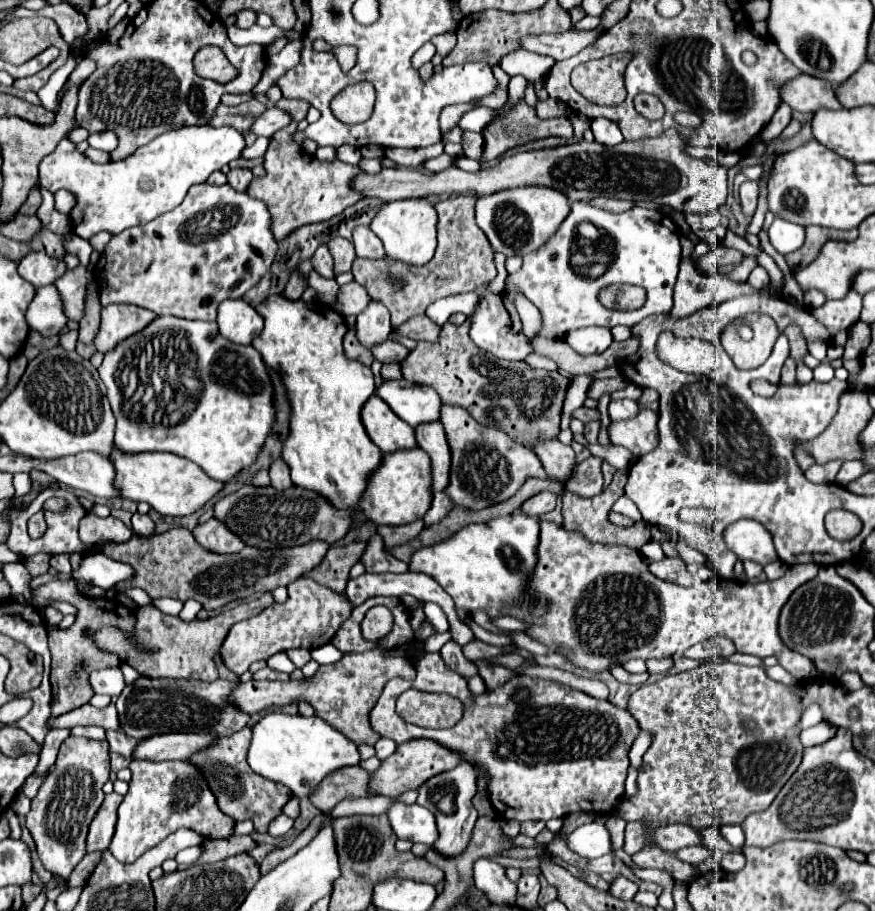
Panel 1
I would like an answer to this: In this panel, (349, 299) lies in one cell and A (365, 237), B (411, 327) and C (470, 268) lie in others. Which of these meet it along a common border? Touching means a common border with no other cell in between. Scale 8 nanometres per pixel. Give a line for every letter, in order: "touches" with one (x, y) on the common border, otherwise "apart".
A: apart
B: apart
C: touches (364, 288)

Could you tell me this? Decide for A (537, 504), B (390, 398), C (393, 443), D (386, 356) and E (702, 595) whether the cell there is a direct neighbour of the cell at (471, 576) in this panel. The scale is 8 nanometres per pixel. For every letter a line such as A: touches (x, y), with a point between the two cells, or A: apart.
A: touches (528, 514)
B: apart
C: apart
D: apart
E: touches (531, 586)

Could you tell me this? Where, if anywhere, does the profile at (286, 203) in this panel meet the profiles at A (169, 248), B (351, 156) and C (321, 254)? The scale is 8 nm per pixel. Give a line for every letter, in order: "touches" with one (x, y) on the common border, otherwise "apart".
A: touches (268, 210)
B: touches (346, 162)
C: apart

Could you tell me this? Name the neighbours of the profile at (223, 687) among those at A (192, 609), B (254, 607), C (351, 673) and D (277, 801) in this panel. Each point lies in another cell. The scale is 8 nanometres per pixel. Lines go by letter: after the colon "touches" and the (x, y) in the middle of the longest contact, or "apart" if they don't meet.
A: apart
B: touches (180, 678)
C: touches (236, 704)
D: touches (232, 733)

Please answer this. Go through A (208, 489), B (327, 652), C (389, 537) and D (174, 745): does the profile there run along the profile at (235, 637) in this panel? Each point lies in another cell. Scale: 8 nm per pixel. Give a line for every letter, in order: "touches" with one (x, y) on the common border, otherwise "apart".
A: apart
B: touches (319, 646)
C: apart
D: apart

